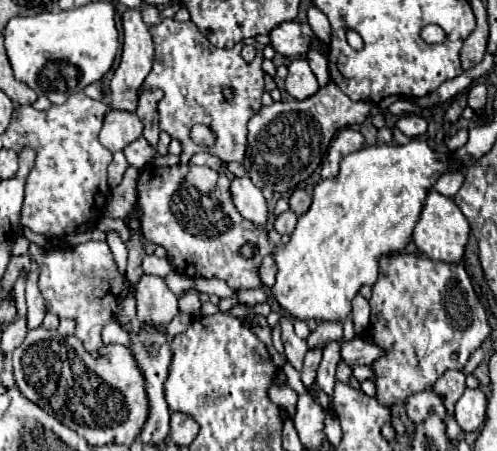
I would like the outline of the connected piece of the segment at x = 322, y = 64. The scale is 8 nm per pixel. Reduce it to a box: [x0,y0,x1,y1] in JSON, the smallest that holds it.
[306,50,330,86]

